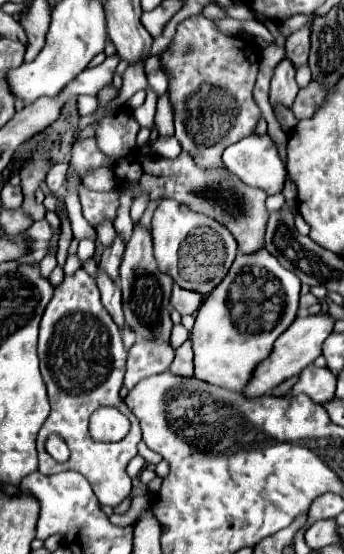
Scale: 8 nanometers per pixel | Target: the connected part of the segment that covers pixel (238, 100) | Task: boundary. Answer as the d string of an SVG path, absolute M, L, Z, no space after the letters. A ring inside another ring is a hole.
M192 16L180 22L172 44L166 52L162 52L162 62L170 76L168 88L170 100L174 104L176 138L180 146L188 150L196 158L196 162L200 162L200 166L224 166L220 158L224 146L230 146L232 142L238 142L248 134L254 134L256 124L262 118L262 112L252 96L258 74L258 56L260 48L254 42L240 36L222 34L216 24L204 16Z

